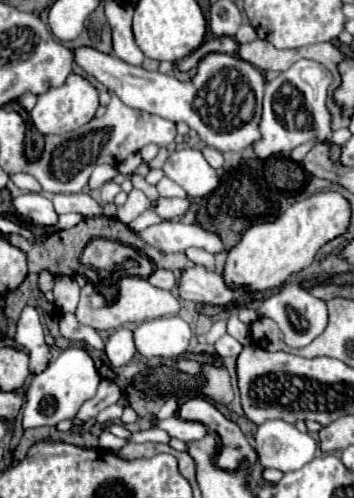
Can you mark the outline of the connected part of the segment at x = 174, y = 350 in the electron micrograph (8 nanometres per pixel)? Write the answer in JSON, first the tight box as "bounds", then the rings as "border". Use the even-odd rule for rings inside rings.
{"bounds":[135,317,191,357],"border":[[[159,317],[135,327],[135,345],[143,357],[179,357],[187,351],[191,329],[181,317]]]}

